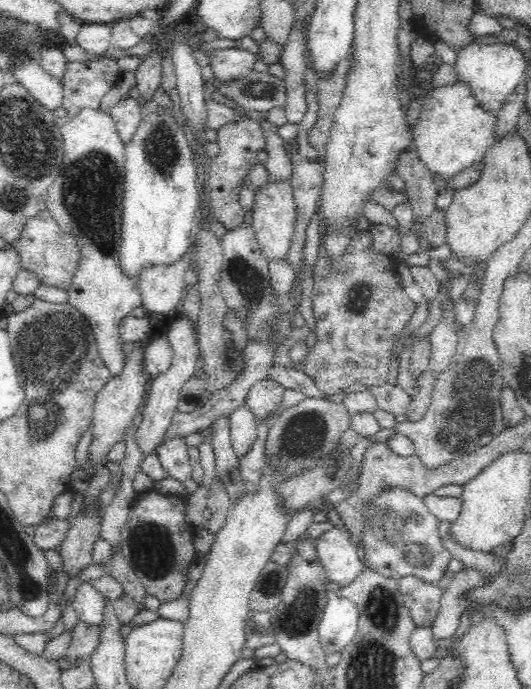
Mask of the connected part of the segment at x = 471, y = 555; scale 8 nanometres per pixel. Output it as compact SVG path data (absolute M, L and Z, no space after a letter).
M438 521L438 533L442 547L452 555L452 559L460 561L464 567L480 569L486 573L486 576L492 577L497 572L501 572L505 560L500 561L500 559L496 559L486 552L463 548L462 544L454 539L451 532L452 528L453 523Z

